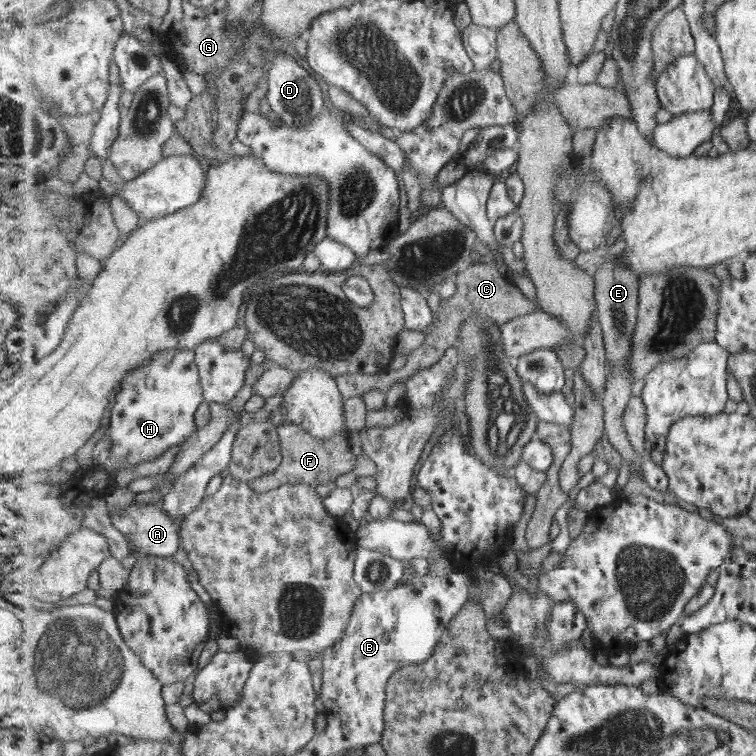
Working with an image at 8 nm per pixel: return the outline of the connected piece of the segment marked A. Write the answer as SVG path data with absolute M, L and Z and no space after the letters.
M133 504L129 508L116 508L110 512L114 527L119 529L124 537L133 543L135 551L155 557L172 557L179 552L179 532L182 529L181 519L174 519L165 509L163 504L152 505Z

